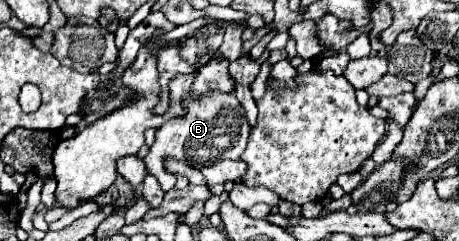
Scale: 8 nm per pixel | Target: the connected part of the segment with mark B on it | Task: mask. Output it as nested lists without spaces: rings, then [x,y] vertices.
[[[208,92],[206,96],[188,94],[184,104],[186,104],[186,110],[182,116],[164,122],[156,130],[156,140],[144,158],[148,172],[158,178],[160,188],[164,192],[172,190],[174,182],[176,182],[176,178],[164,170],[166,156],[182,160],[188,166],[194,166],[198,170],[204,168],[206,164],[214,164],[224,158],[238,160],[246,148],[246,140],[248,140],[248,132],[250,132],[246,112],[240,106],[240,102],[236,100],[234,92]]]

